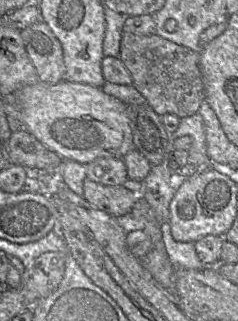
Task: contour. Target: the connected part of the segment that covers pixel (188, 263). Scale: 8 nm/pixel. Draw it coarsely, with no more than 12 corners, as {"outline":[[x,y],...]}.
{"outline":[[168,221],[161,224],[163,243],[176,268],[200,270],[194,242],[179,242]]}

